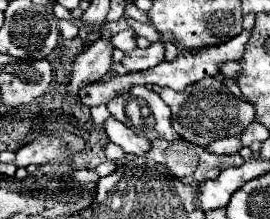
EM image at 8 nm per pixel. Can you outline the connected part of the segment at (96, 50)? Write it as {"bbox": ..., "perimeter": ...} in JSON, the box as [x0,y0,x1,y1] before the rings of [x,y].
{"bbox":[68,37,112,97],"perimeter":[[[110,37],[98,39],[96,43],[88,45],[80,55],[76,55],[72,63],[72,81],[68,85],[68,95],[76,97],[76,89],[98,81],[102,75],[106,75],[112,67],[112,43]]]}

